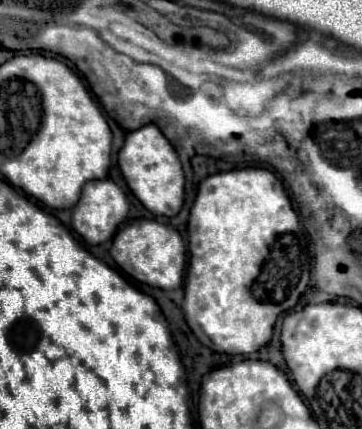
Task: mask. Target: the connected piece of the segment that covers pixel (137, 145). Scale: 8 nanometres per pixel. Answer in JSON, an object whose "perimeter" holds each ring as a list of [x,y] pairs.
{"perimeter":[[[149,123],[137,131],[127,133],[127,139],[119,151],[117,163],[121,167],[121,173],[133,191],[133,195],[143,203],[147,211],[153,215],[165,215],[175,217],[183,205],[183,193],[185,193],[185,175],[181,161],[177,157],[177,151],[173,145],[165,139],[165,135],[159,131],[157,125]]]}

